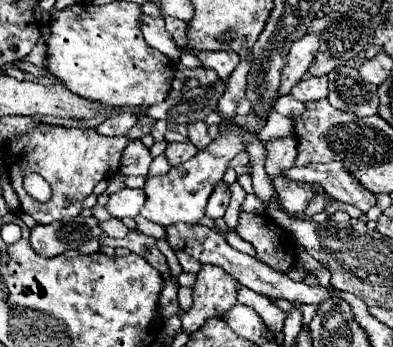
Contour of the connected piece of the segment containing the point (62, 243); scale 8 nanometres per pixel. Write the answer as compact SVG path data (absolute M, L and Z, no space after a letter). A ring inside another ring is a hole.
M76 216L70 220L60 220L54 224L36 224L30 232L30 246L42 258L54 258L66 250L76 250L84 242L98 238L100 226L94 216Z

